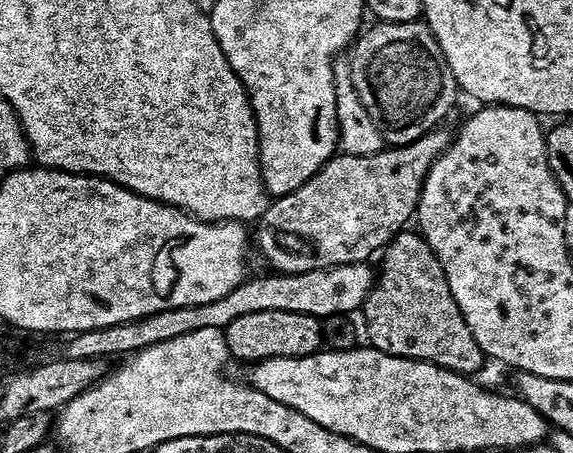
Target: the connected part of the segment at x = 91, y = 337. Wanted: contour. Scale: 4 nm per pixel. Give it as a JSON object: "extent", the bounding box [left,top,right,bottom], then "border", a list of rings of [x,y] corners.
{"extent":[57,262,376,359],"border":[[[355,262],[350,265],[336,265],[329,269],[312,269],[310,272],[282,274],[269,273],[270,276],[249,277],[232,289],[221,300],[210,304],[192,305],[180,309],[168,309],[166,312],[154,313],[149,317],[130,321],[126,324],[111,325],[110,328],[87,330],[84,333],[71,335],[65,339],[57,357],[64,359],[88,359],[96,357],[112,358],[114,354],[126,356],[143,350],[154,343],[185,335],[186,332],[199,328],[218,327],[224,329],[238,316],[249,312],[284,311],[302,312],[303,315],[314,315],[320,319],[336,314],[349,315],[359,311],[368,298],[376,276],[369,263]]]}

